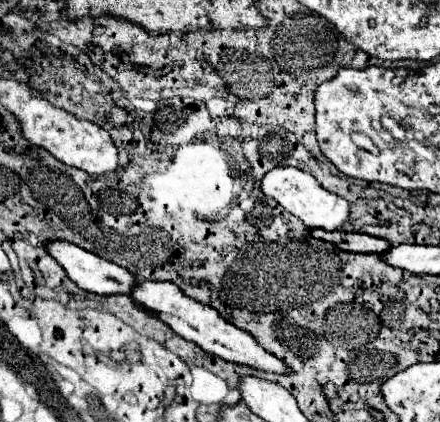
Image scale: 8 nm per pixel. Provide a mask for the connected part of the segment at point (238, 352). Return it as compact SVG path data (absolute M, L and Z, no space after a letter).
M143 280L143 284L139 284L139 288L131 294L131 298L135 300L135 304L139 308L143 306L145 310L159 316L181 338L195 342L199 348L203 348L205 352L209 352L217 358L223 358L223 360L233 362L233 364L249 366L249 368L255 368L255 370L263 370L263 372L273 372L273 374L283 374L283 376L293 374L291 368L287 368L287 364L283 360L279 360L273 354L269 354L267 350L263 350L249 332L245 332L245 330L237 328L235 324L227 322L225 318L221 318L215 308L211 308L207 304L199 304L197 300L191 300L171 282Z

